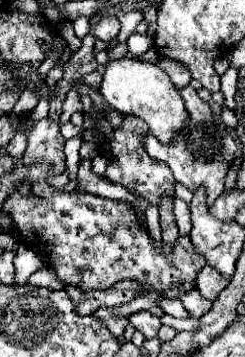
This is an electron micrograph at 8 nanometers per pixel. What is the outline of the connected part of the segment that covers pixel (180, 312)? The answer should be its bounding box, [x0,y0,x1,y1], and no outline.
[160,299,188,317]

